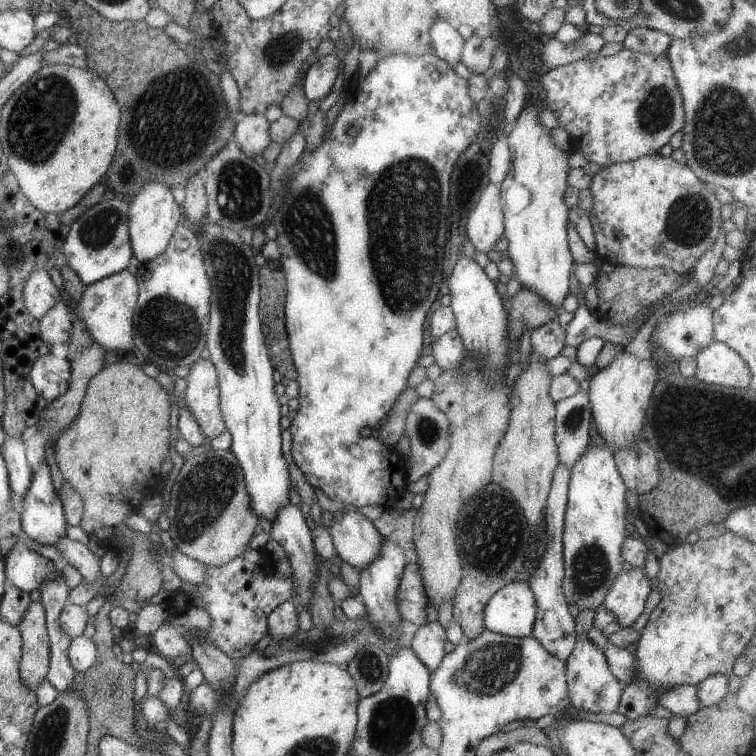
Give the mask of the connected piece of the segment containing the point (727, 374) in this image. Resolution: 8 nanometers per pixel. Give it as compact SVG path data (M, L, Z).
M712 341L695 354L695 378L707 384L746 388L750 386L750 374L737 356L724 343Z

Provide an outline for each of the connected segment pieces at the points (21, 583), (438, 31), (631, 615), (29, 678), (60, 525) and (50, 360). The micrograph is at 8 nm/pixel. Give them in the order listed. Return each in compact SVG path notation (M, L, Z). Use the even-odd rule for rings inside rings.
M23 537L18 539L4 556L4 576L8 586L29 593L37 590L41 582L53 580L60 564L54 564L37 552L29 550L23 540Z
M443 19L433 20L428 36L432 54L436 58L443 60L451 68L460 62L459 56L464 41L450 24Z
M643 567L621 570L605 592L601 607L609 610L621 627L630 627L643 613L644 603L653 590Z
M29 602L19 620L18 630L21 636L19 677L29 690L35 690L48 670L49 642L41 602Z
M45 461L39 462L37 470L31 470L31 482L29 488L23 494L21 500L21 512L19 512L19 526L23 537L33 539L44 545L53 545L57 538L65 535L66 522L62 503L53 488L49 468Z
M55 351L39 356L29 370L35 393L46 403L52 402L67 390L69 378L69 364L63 354Z

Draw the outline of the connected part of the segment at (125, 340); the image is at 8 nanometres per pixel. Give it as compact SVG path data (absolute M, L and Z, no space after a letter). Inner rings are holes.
M124 269L119 270L119 272L115 272L106 278L101 278L101 280L93 282L93 284L89 284L89 286L85 286L83 294L81 294L81 298L79 298L77 302L73 302L73 300L69 298L69 294L65 294L64 291L60 292L60 298L63 298L65 306L69 308L69 311L73 316L73 321L74 316L77 316L77 318L83 322L83 326L89 330L91 338L93 338L101 348L105 351L129 350L129 348L133 346L133 328L131 328L131 318L133 317L133 308L137 301L137 292L137 282L134 276Z

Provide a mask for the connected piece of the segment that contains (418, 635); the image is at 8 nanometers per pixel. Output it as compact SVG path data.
M437 621L424 623L415 630L410 648L428 670L435 670L446 654L443 651L445 641L444 629Z

